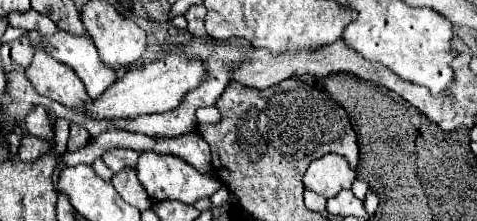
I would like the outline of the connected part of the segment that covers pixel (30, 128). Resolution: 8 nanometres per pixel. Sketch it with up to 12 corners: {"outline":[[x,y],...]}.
{"outline":[[43,108],[27,116],[27,132],[49,140],[55,148],[55,128]]}

